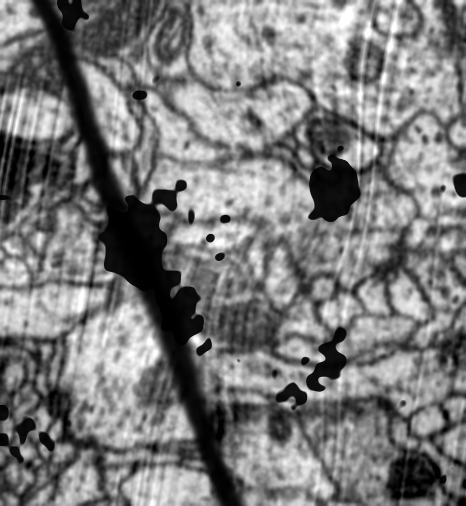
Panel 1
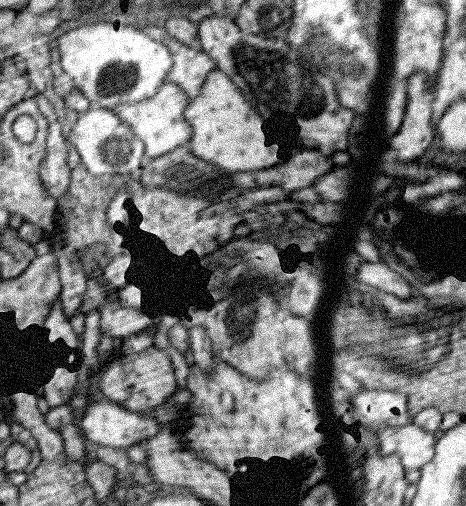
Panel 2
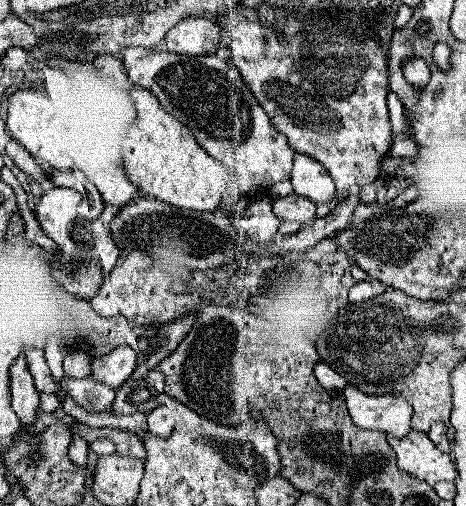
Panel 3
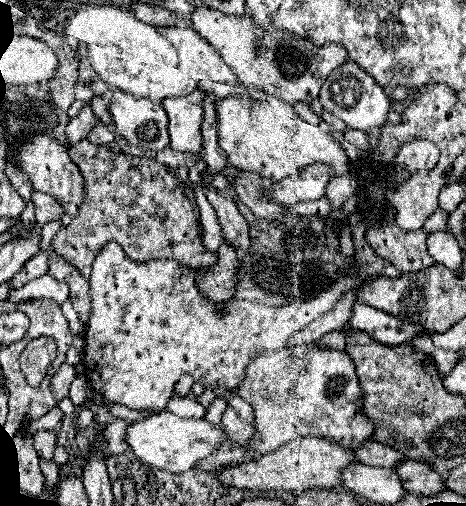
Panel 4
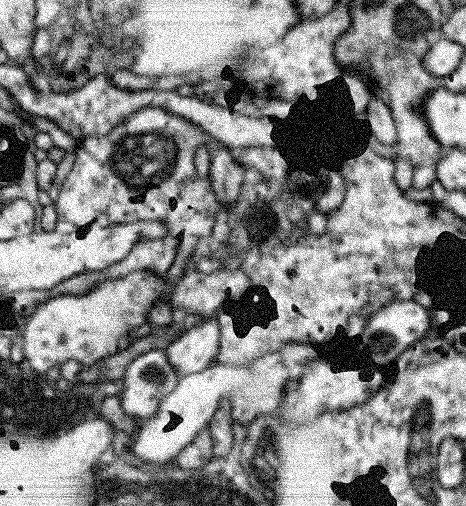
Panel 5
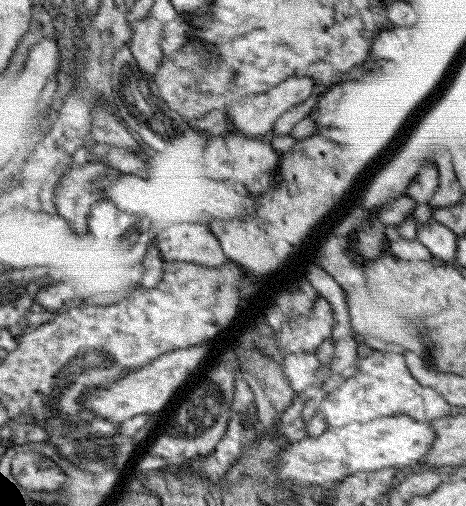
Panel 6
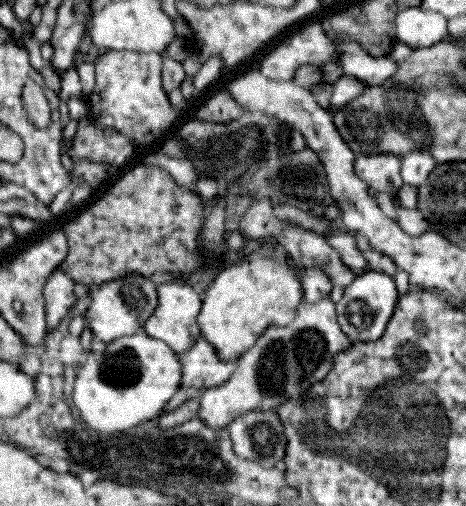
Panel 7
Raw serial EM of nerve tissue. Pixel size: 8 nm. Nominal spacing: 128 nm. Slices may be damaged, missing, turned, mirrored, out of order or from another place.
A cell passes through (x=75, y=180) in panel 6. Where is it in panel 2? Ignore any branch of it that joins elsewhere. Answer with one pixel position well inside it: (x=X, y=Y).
(x=55, y=174)

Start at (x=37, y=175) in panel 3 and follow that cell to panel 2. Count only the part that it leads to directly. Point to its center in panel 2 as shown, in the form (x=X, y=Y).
(x=75, y=99)

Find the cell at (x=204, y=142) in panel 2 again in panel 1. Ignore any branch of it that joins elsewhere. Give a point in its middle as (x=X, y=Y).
(x=359, y=225)

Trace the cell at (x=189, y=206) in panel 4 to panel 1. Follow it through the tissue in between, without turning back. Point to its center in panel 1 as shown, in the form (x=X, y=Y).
(x=95, y=255)

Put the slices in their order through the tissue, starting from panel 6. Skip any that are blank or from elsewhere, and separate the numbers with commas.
6, 5, 1, 4, 7, 2, 3

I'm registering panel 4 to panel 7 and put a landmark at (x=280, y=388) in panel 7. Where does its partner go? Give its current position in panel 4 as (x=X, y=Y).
(x=255, y=22)

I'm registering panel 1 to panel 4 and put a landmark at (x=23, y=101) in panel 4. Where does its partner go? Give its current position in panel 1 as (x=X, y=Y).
(x=11, y=154)

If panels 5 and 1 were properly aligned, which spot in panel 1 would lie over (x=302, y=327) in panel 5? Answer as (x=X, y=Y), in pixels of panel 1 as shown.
(x=276, y=184)

